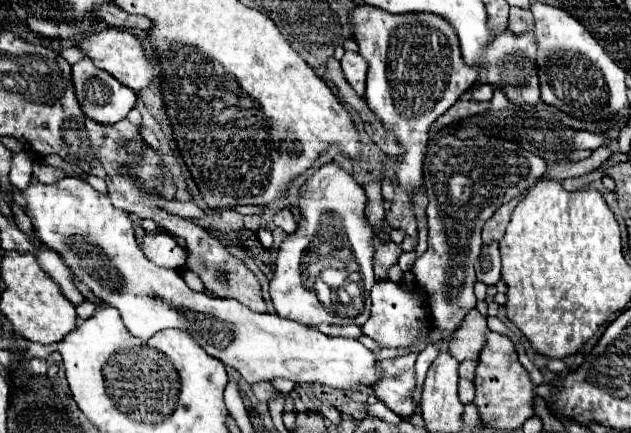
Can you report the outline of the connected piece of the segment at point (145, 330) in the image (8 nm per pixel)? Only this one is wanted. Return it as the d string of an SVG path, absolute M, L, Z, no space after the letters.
M61 179L51 185L33 183L23 191L27 201L27 215L33 221L33 229L43 245L57 251L65 265L69 265L75 275L93 291L93 295L111 307L117 307L121 319L129 333L139 339L149 339L161 329L185 329L209 355L223 361L225 365L237 369L247 383L271 381L275 377L285 377L295 383L323 383L335 389L351 389L355 385L373 385L379 377L377 359L373 351L363 347L357 339L345 337L327 337L317 329L307 325L281 319L275 313L257 313L237 303L233 299L221 299L207 293L191 291L177 271L161 269L145 259L141 249L135 243L135 231L129 215L111 205L109 195L97 193L91 185L81 179Z

